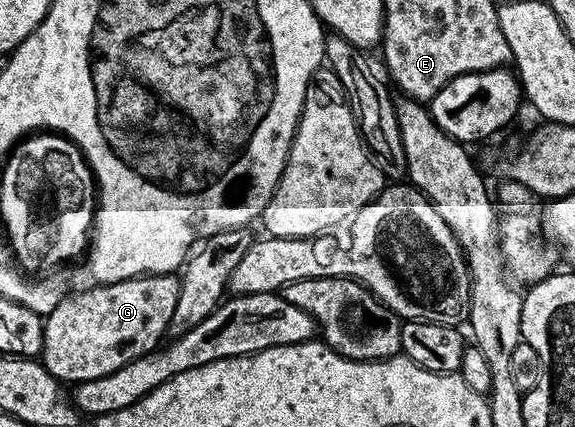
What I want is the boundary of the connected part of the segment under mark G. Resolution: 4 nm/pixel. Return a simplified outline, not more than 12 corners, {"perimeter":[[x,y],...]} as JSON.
{"perimeter":[[143,274],[63,297],[44,318],[59,382],[159,349],[180,296]]}

